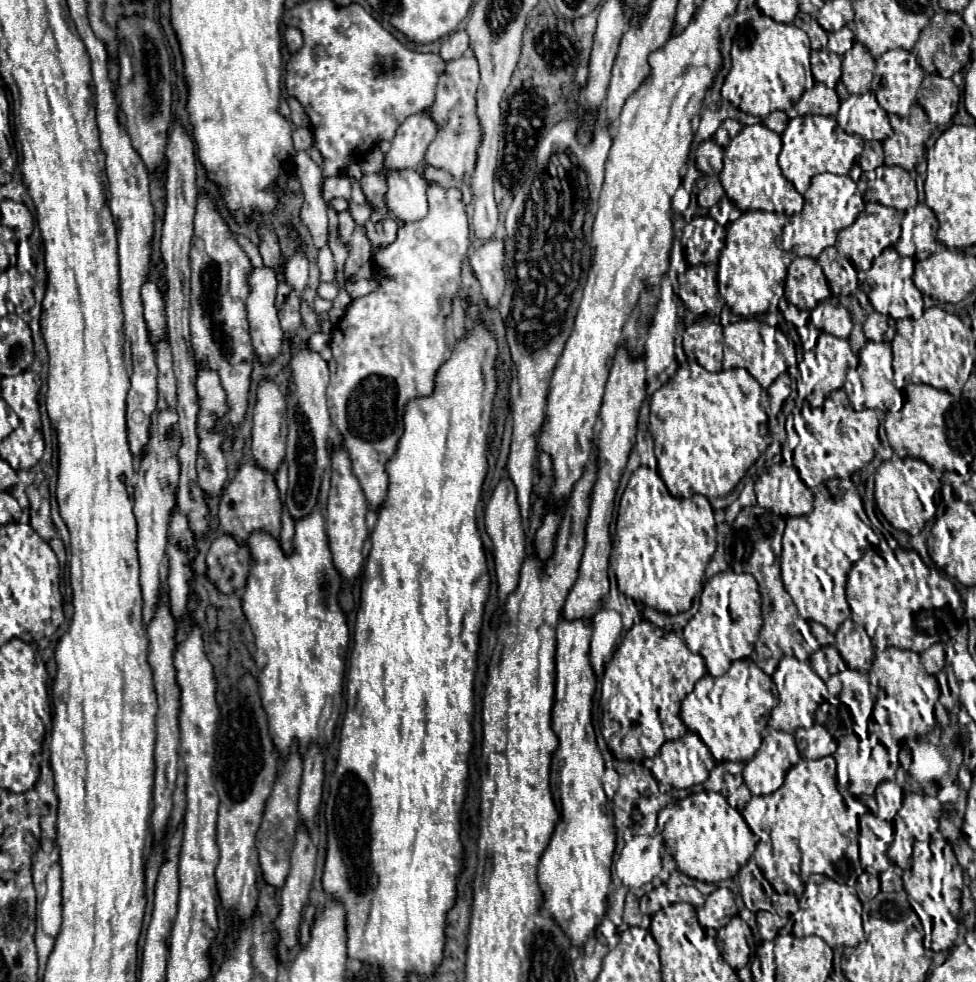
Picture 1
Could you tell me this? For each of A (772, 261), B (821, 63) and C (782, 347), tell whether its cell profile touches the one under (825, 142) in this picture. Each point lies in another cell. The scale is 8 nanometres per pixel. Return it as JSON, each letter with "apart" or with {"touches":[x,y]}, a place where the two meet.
{"A":"apart","B":"apart","C":"apart"}

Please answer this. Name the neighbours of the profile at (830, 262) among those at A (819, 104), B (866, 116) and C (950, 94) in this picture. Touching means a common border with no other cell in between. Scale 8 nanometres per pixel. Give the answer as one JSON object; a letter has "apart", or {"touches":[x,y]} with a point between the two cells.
{"A":"apart","B":"apart","C":"apart"}

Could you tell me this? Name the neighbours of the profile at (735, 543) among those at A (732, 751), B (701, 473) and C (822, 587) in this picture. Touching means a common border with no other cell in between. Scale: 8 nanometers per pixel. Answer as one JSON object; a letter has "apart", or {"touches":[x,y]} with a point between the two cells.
{"A":{"touches":[759,667]},"B":"apart","C":{"touches":[781,575]}}

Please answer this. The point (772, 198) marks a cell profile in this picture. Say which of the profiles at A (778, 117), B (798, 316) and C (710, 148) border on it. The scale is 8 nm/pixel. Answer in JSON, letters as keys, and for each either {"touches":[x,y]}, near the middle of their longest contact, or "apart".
{"A":{"touches":[770,129]},"B":"apart","C":{"touches":[722,162]}}

